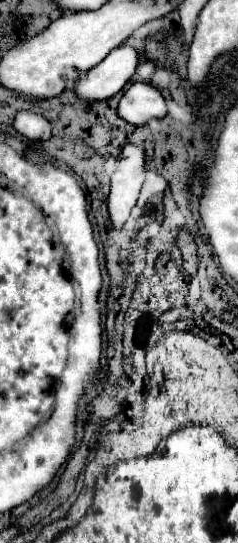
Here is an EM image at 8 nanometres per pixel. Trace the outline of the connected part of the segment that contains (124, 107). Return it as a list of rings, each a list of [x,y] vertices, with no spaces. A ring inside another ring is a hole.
[[[133,83],[121,97],[117,113],[129,125],[143,127],[149,119],[163,119],[167,115],[167,105],[155,87]]]

